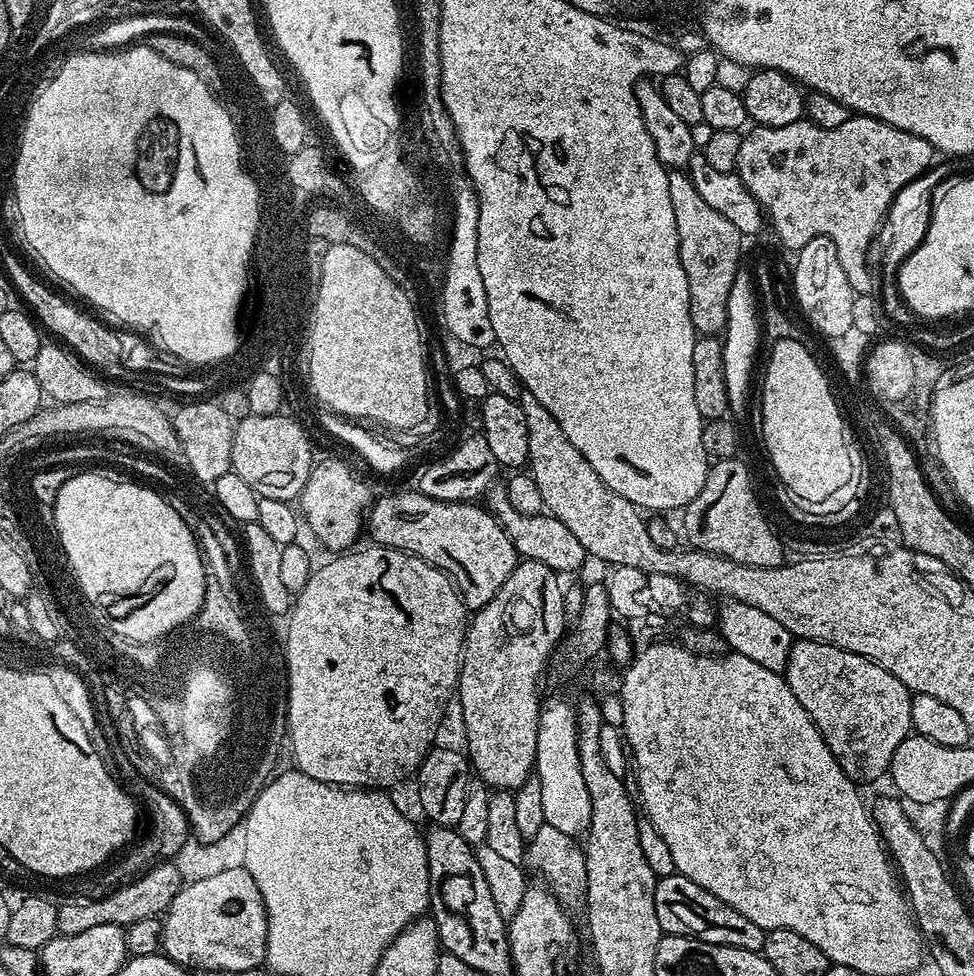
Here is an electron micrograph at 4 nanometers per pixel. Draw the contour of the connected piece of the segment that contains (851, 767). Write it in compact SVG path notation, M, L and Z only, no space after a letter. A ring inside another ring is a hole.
M797 639L790 650L788 665L784 667L783 677L790 690L794 690L794 698L802 702L806 714L814 722L814 726L822 734L826 746L830 746L830 754L842 766L842 770L857 785L865 786L887 773L890 762L894 758L894 750L902 746L907 736L913 735L910 706L913 693L890 670L882 670L870 658L854 654L850 650L842 650L838 646L830 646L813 640Z

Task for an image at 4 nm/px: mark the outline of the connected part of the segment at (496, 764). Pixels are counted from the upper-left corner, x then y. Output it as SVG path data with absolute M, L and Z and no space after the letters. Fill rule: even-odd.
M521 559L516 565L514 574L502 582L502 590L490 598L486 607L479 609L471 617L468 633L464 636L464 657L460 660L460 683L458 685L458 704L460 700L460 712L464 715L464 728L468 731L468 748L466 755L470 761L470 767L479 779L483 780L489 789L520 789L523 784L533 775L536 766L536 747L538 746L538 726L540 725L540 714L542 703L540 704L540 679L544 676L544 671L548 668L548 659L552 656L552 651L557 651L558 645L566 636L566 619L563 612L563 596L565 585L560 584L561 577L550 566L542 566L542 562Z

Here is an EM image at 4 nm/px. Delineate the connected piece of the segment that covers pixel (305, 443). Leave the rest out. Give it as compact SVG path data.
M288 414L275 416L248 416L239 421L234 430L234 446L232 447L232 471L238 474L254 490L259 497L278 498L289 502L299 497L300 491L312 473L314 457L312 457L312 444L308 441L309 429L303 424L294 422Z

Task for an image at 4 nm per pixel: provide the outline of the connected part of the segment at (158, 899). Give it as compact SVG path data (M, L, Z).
M175 863L157 864L142 878L135 880L130 886L122 886L122 890L114 890L114 894L106 894L106 898L82 900L71 898L56 909L56 930L59 935L82 934L82 930L90 930L93 926L110 926L119 924L127 926L139 922L142 918L160 916L167 912L170 902L182 887L182 879Z

